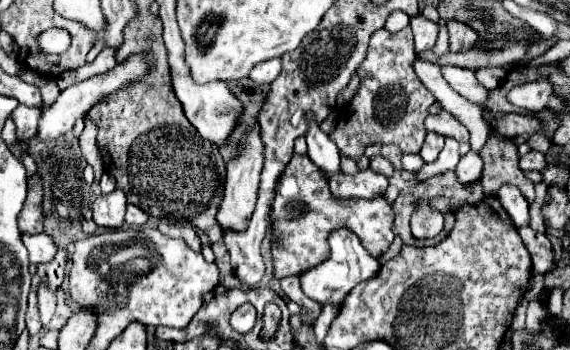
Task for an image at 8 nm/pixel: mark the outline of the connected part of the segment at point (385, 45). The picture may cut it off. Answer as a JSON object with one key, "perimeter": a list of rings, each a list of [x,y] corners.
{"perimeter":[[[410,27],[398,33],[388,33],[386,29],[380,29],[372,35],[368,55],[358,67],[362,83],[348,103],[346,111],[338,119],[336,129],[330,133],[340,153],[358,159],[360,155],[364,155],[364,149],[370,143],[392,143],[398,145],[402,153],[420,153],[426,137],[424,119],[428,117],[430,107],[436,99],[416,77],[412,67],[414,61],[416,51]]]}

